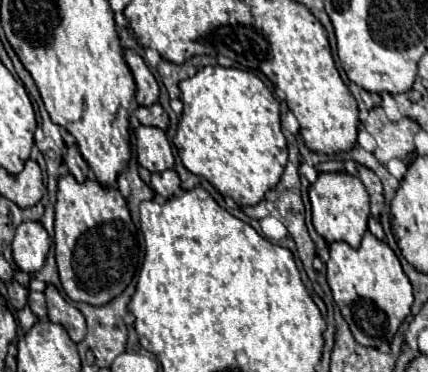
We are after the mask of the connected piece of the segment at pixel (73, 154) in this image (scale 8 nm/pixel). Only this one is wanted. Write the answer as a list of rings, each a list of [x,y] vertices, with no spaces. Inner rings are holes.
[[[77,144],[69,146],[65,162],[67,162],[69,172],[71,172],[71,174],[73,174],[73,176],[75,176],[79,182],[83,182],[83,180],[87,178],[87,174],[89,174],[89,164],[83,160],[83,156],[81,156],[81,152],[79,152]]]

